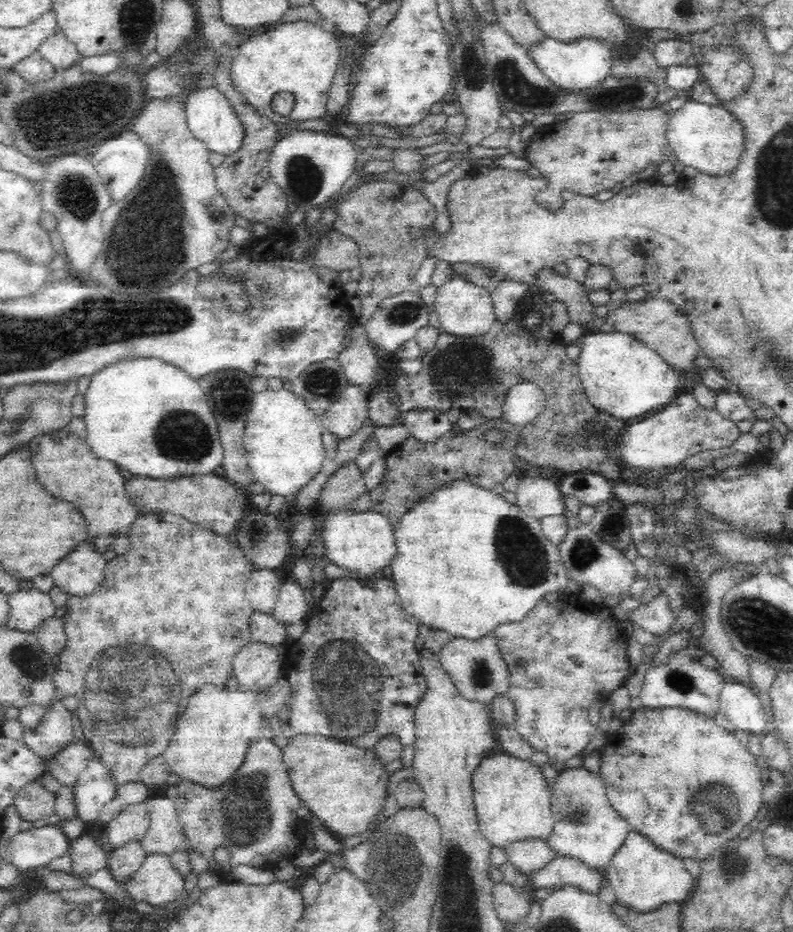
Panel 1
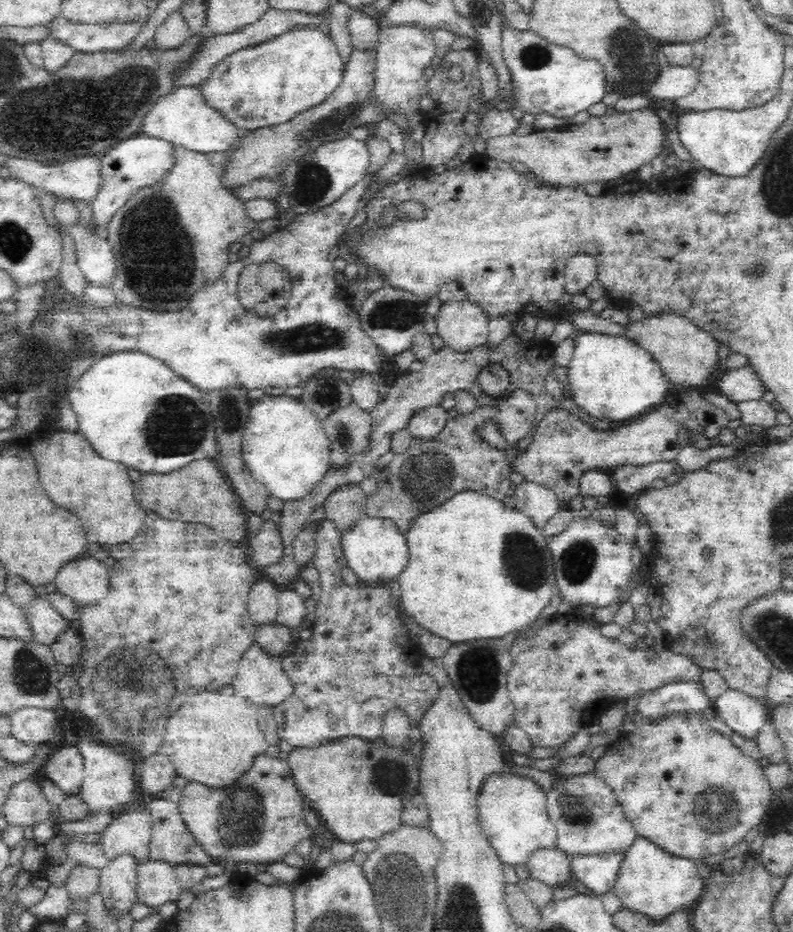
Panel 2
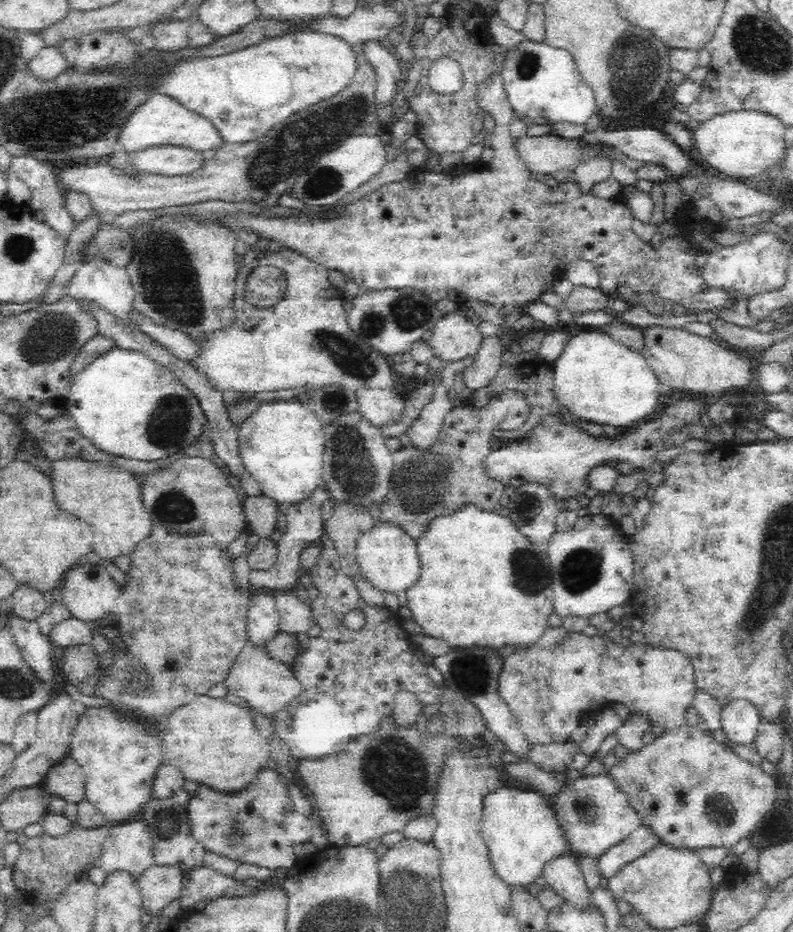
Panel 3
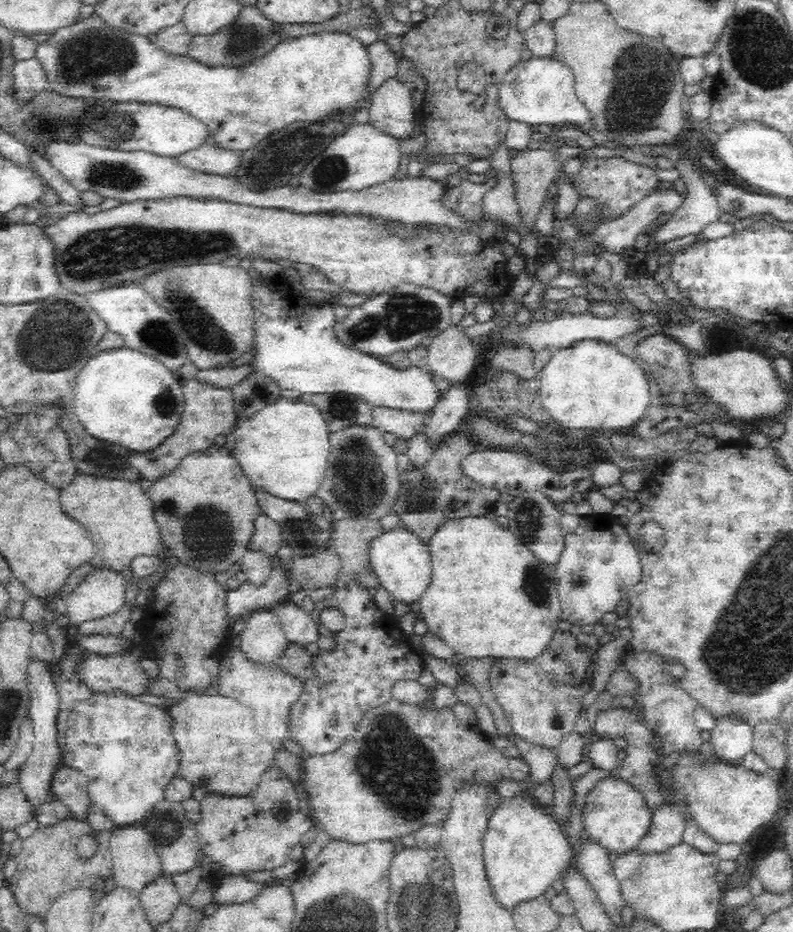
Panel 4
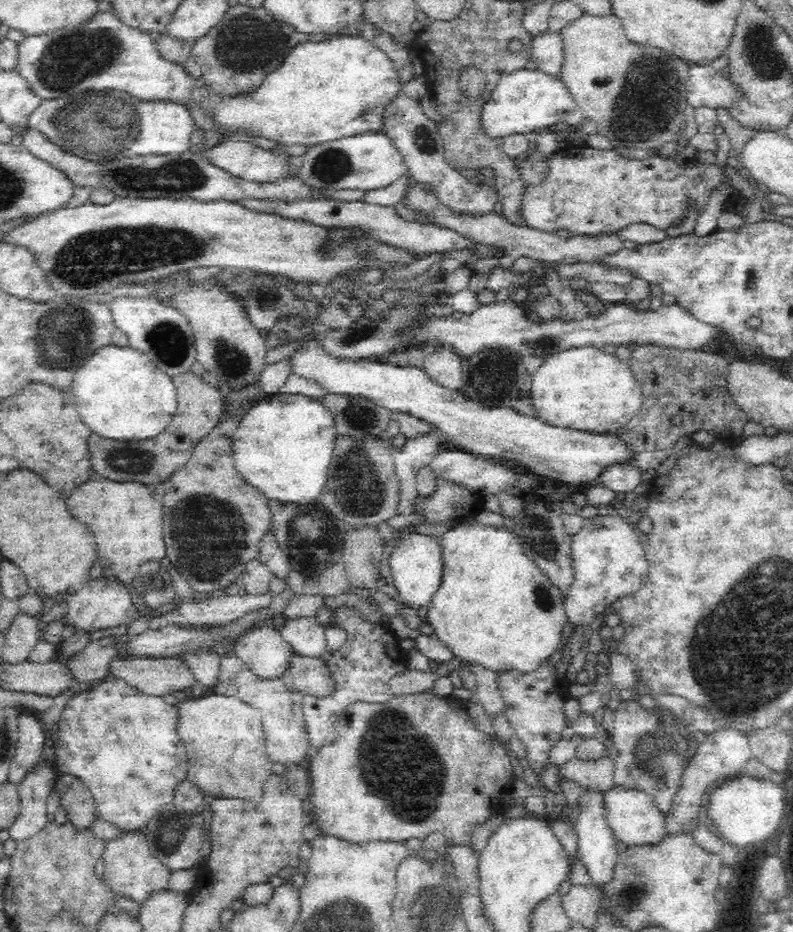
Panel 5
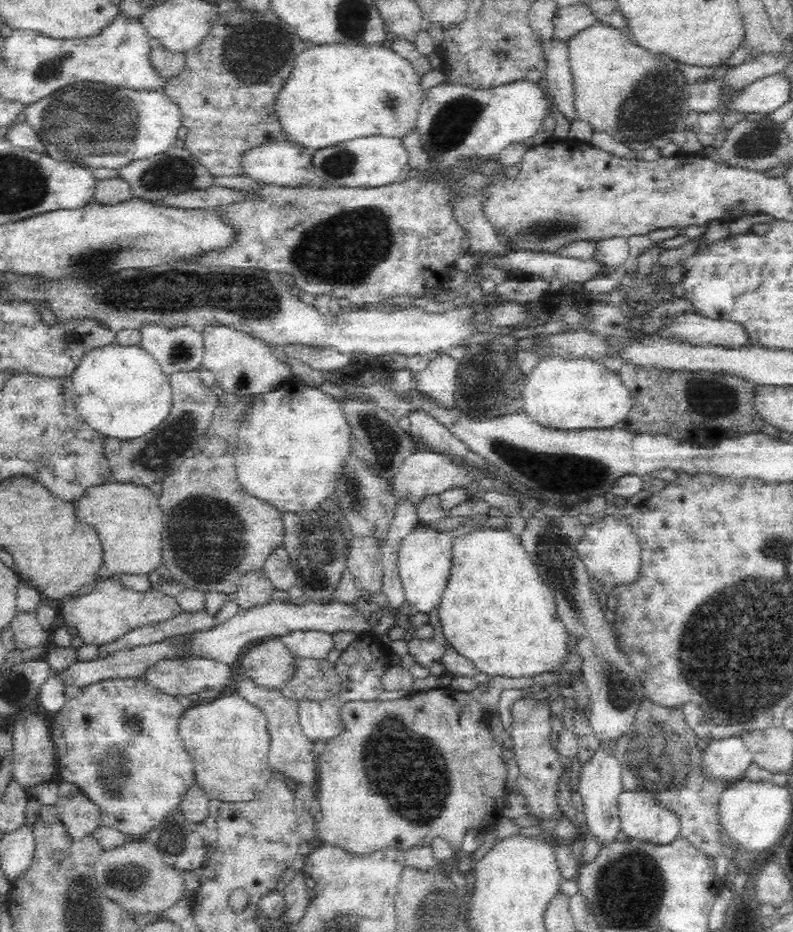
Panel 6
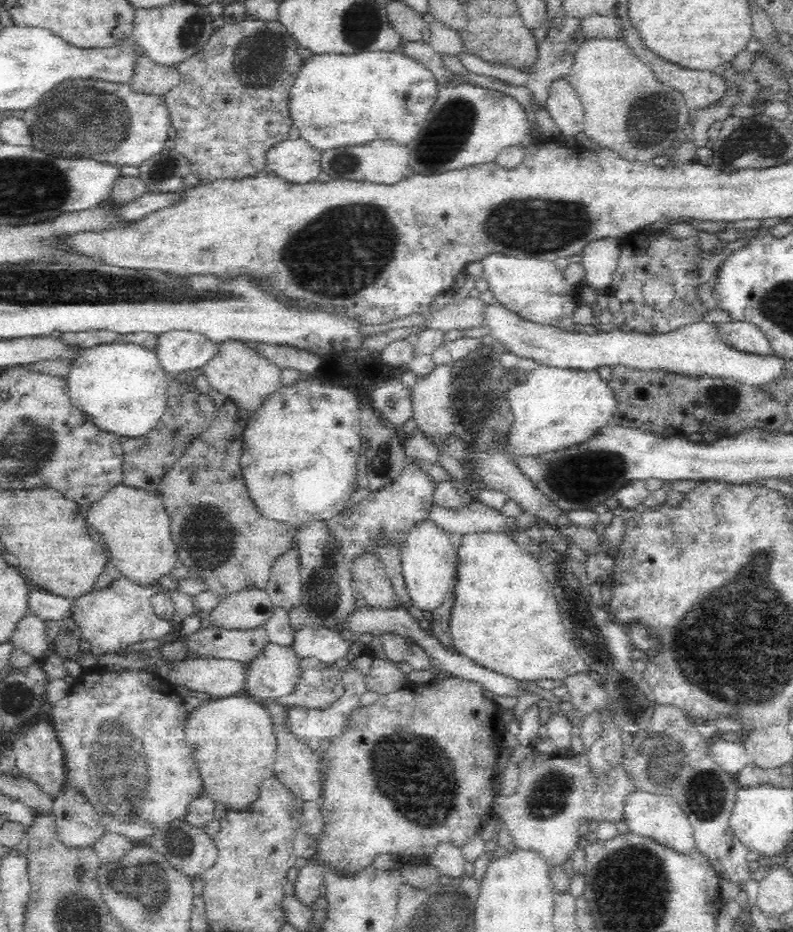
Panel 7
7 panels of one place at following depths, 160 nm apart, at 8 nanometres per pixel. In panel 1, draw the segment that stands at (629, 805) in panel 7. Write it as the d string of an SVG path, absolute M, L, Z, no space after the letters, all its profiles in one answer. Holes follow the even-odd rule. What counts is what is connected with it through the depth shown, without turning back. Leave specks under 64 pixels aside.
M577 767L559 771L554 782L548 786L550 787L550 804L555 823L547 843L562 857L576 856L590 864L607 866L632 830L628 821L622 818L610 804L602 777L598 773L588 772L582 767Z

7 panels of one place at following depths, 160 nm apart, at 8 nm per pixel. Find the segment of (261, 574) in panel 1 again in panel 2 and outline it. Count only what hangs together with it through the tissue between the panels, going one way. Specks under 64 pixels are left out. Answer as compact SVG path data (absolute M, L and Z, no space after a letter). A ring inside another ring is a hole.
M259 579L252 588L248 609L250 621L257 628L274 626L279 610L276 585Z

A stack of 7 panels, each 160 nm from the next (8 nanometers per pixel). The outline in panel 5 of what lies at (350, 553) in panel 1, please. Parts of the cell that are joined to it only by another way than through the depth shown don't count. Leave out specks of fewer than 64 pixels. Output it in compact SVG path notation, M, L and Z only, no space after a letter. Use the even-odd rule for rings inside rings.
M411 533L391 553L389 566L394 585L404 603L416 610L427 607L443 584L444 549L440 537Z

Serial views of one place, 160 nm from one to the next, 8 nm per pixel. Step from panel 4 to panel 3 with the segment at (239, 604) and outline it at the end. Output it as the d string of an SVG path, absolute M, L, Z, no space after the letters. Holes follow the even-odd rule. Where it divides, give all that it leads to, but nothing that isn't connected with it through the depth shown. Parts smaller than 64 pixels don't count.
M318 487L310 499L292 502L286 505L287 527L285 534L276 543L277 555L272 566L268 570L250 571L248 575L248 590L250 597L255 595L268 595L293 592L300 584L299 566L301 552L311 543L318 543L320 536L324 535L323 519L320 516L320 504L329 498L323 487Z

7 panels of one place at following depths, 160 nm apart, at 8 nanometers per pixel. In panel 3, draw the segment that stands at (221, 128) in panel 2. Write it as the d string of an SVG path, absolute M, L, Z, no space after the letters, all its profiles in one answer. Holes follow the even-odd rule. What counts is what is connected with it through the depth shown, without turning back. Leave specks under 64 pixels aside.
M148 95L125 117L117 130L114 149L132 154L162 147L185 147L203 152L222 146L214 125L164 95Z

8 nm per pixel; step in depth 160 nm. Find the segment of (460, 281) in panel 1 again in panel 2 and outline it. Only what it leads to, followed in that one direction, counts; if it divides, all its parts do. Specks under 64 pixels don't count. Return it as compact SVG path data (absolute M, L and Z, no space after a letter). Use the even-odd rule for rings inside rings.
M447 301L435 318L436 332L448 350L465 353L482 348L488 321L474 301Z

